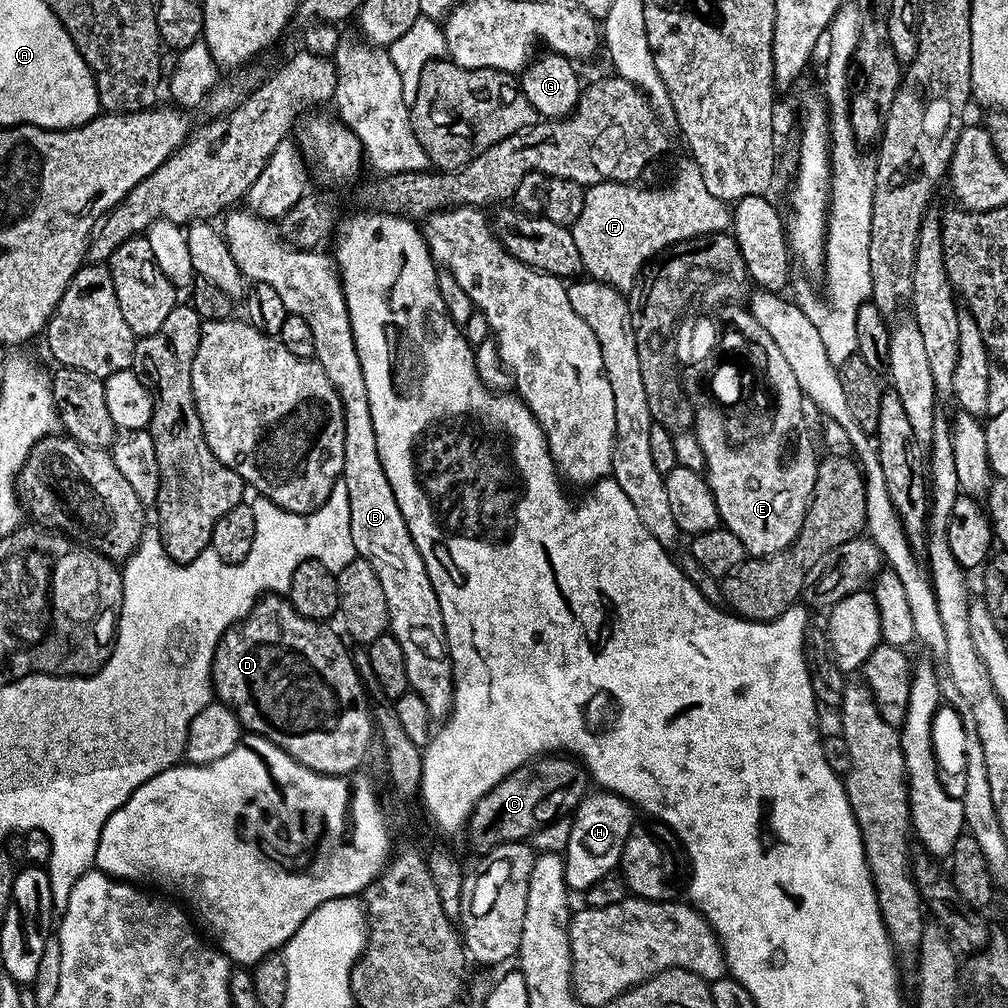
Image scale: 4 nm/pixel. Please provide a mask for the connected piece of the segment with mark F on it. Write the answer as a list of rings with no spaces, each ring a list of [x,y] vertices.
[[[686,156],[682,162],[682,170],[678,171],[674,180],[662,188],[640,188],[641,185],[630,183],[598,183],[589,185],[585,191],[584,207],[574,225],[571,226],[572,237],[582,256],[585,273],[603,283],[617,288],[621,292],[631,291],[643,268],[654,257],[654,254],[675,244],[691,238],[705,237],[709,233],[727,231],[731,227],[731,207],[723,200],[716,199],[706,189],[702,172],[696,160]]]

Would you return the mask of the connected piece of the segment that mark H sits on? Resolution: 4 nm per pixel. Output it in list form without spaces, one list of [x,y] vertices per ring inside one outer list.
[[[596,790],[591,794],[585,795],[579,806],[575,808],[572,816],[572,829],[569,832],[568,847],[564,849],[562,855],[564,858],[564,877],[568,883],[569,889],[587,890],[596,885],[608,873],[615,873],[620,863],[620,855],[624,849],[624,843],[628,836],[633,835],[632,812],[634,808],[627,800],[621,796],[614,796],[611,792]]]

